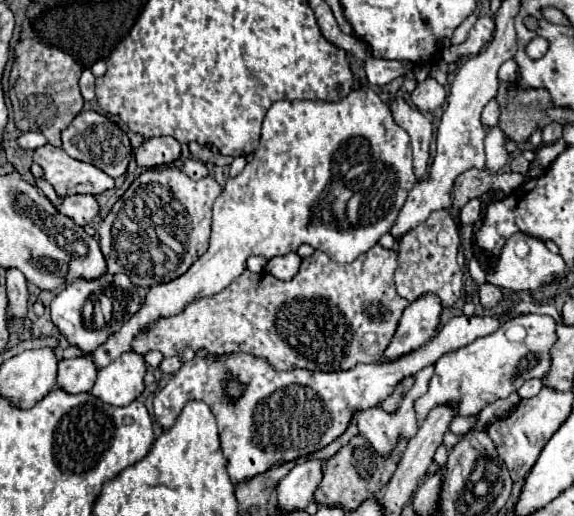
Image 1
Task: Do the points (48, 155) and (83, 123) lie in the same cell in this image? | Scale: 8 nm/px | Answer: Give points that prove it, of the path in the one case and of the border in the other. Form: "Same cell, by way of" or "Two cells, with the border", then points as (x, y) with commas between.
Two cells, with the border (61, 147), (70, 158), (93, 164), (115, 179)

